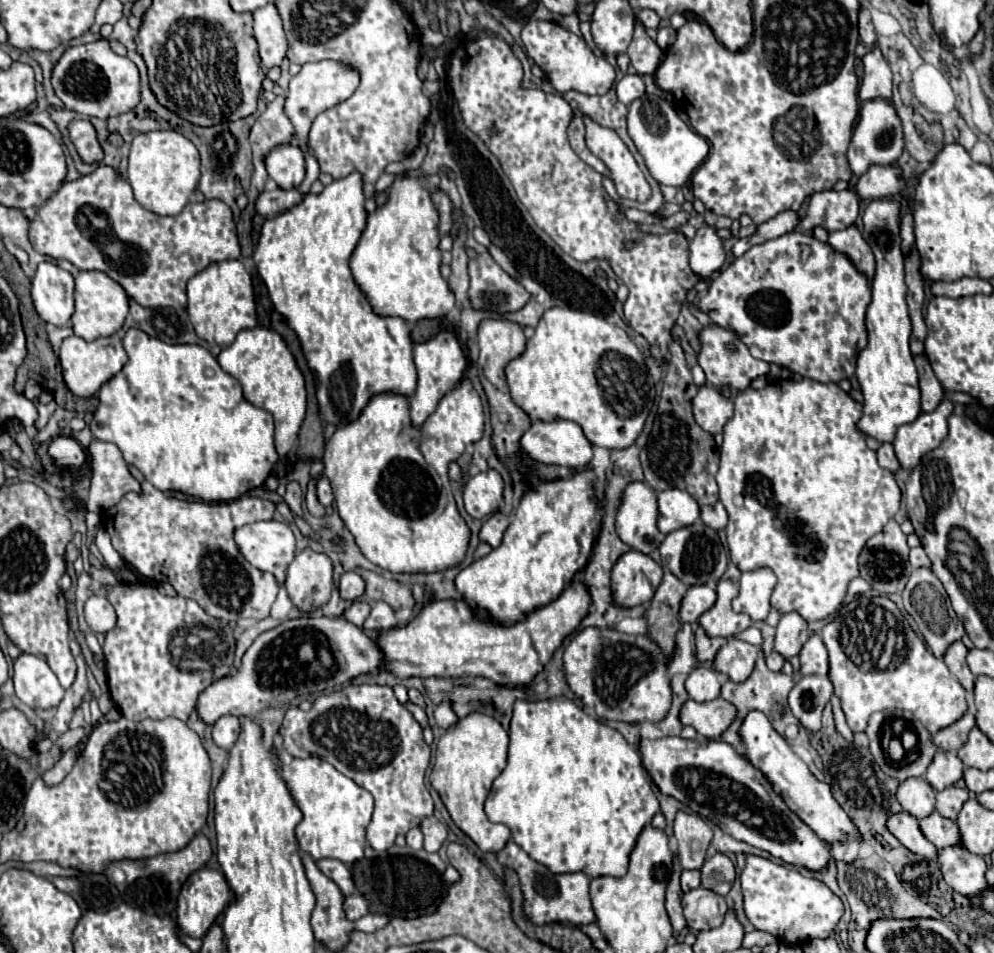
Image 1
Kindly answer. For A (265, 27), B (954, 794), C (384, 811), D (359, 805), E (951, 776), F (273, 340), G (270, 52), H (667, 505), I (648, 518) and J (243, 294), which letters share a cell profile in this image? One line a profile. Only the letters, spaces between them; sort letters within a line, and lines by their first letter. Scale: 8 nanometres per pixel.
A G
B
C
D
E
F
H
I
J

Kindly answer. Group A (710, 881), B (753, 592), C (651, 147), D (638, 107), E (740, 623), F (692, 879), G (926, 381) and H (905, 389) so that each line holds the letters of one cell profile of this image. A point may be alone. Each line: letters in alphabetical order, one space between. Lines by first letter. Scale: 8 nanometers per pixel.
A
B
C D
E
F
G
H

